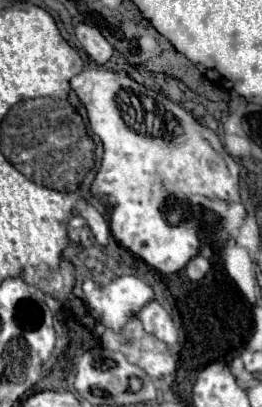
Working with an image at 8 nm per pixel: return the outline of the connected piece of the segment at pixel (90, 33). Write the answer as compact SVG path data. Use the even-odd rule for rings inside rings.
M79 23L75 27L75 33L77 33L77 39L79 43L83 45L83 49L87 51L87 55L97 61L99 65L107 63L113 55L113 47L107 43L107 39L99 33L99 29L95 27L89 27L85 23Z

